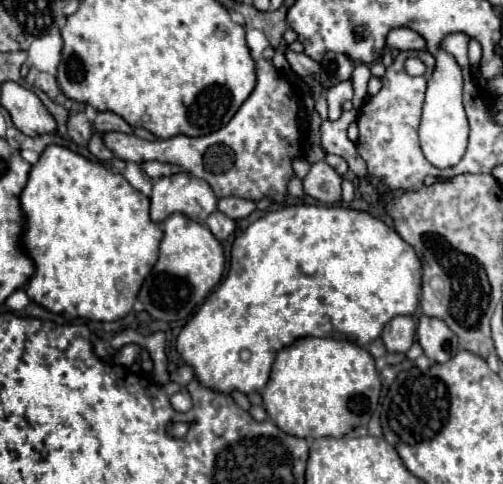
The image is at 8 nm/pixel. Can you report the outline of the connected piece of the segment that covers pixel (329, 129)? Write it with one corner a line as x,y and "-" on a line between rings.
351,109
351,111
345,111
341,115
339,121
321,121
321,147
327,151
327,153
333,153
333,155
341,155
347,163
349,163
349,169
357,175
357,177
369,177
367,173
367,163
359,157
357,149
355,149
355,143
351,143
347,139
347,127
357,119
357,111

